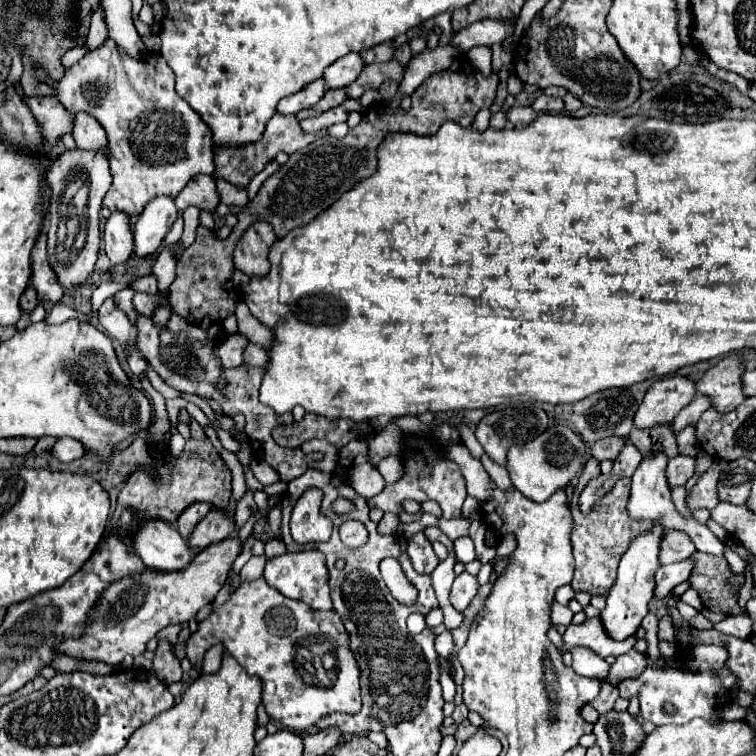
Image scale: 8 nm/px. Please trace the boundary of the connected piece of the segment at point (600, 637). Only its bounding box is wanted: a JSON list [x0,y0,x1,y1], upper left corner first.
[564,617,638,657]

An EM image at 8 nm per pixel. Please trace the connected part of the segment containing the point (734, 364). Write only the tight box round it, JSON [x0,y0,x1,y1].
[698,353,746,413]

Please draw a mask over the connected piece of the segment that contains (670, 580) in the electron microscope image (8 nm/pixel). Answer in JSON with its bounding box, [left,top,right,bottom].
[656,557,694,597]

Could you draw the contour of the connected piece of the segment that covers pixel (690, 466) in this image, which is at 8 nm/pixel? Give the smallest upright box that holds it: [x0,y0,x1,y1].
[668,455,696,487]

